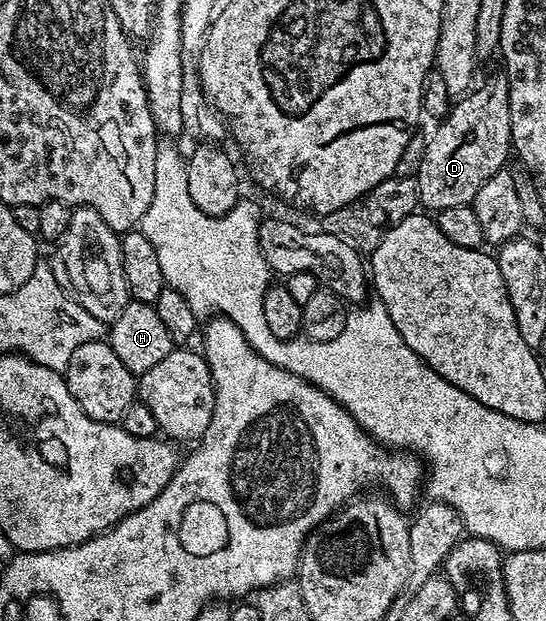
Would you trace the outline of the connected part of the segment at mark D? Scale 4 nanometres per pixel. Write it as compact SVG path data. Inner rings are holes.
M499 72L499 74L489 75L487 82L481 82L452 105L447 117L436 125L439 127L432 132L431 139L428 140L427 147L423 150L417 181L419 183L419 206L424 211L438 212L445 208L454 208L457 204L474 203L477 192L481 192L481 184L485 184L489 176L504 169L508 165L507 157L512 157L509 80L506 73Z

